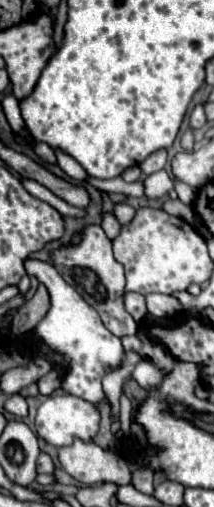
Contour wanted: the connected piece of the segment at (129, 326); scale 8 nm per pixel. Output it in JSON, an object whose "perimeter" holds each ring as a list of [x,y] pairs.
{"perimeter":[[[87,226],[83,228],[83,238],[81,244],[77,246],[67,246],[61,250],[53,252],[53,262],[57,272],[63,276],[67,284],[71,284],[85,302],[89,302],[101,316],[103,324],[115,334],[115,336],[125,336],[125,334],[135,334],[137,324],[133,316],[123,308],[123,298],[125,298],[125,272],[123,264],[119,264],[113,256],[111,240],[105,236],[101,226]]]}

